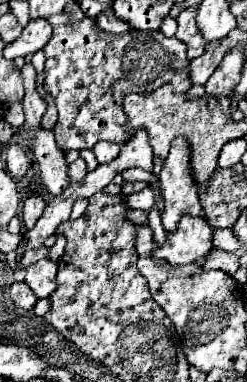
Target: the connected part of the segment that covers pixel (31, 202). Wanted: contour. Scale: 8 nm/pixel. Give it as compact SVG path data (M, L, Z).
M30 197L30 199L24 201L22 221L24 221L26 229L32 229L36 225L36 221L40 219L40 215L44 213L44 207L46 207L46 201L42 197Z

